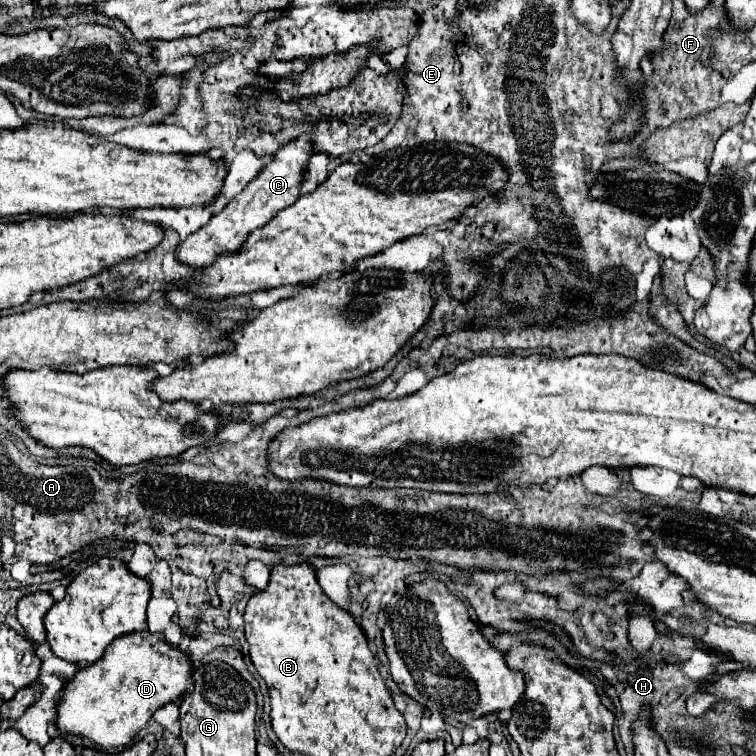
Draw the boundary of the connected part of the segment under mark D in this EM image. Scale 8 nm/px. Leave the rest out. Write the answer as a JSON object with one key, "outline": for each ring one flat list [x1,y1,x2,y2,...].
{"outline":[[149,631,121,635,119,639,115,639,115,643,111,643,111,647,107,647,99,663,81,667,73,679,65,681,61,699,57,701,57,729,61,735,85,737,105,751,119,751,147,725,147,721,159,707,167,705,169,701,181,699,181,695,191,689,191,671,193,665,187,653,183,653,179,647,169,645,161,635]]}

